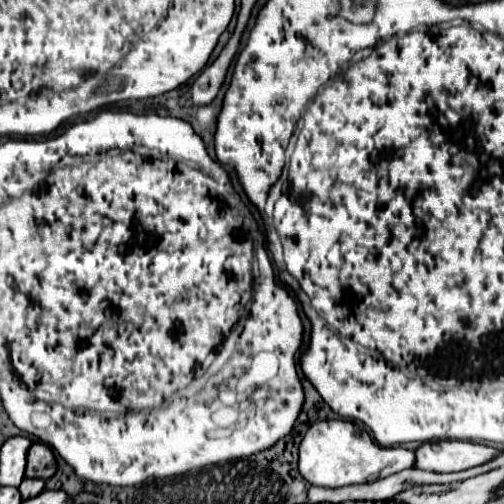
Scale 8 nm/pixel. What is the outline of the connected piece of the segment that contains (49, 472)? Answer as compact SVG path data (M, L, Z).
M34 443L28 451L28 467L26 477L38 477L38 479L50 479L56 473L56 457L52 449L44 443Z

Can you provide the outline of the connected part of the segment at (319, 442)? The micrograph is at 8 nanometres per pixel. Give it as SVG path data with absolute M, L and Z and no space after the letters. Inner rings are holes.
M346 419L318 421L314 423L302 443L300 443L300 461L298 469L306 481L322 487L344 487L354 483L370 483L402 469L410 469L416 463L416 453L404 447L380 447L368 431Z

